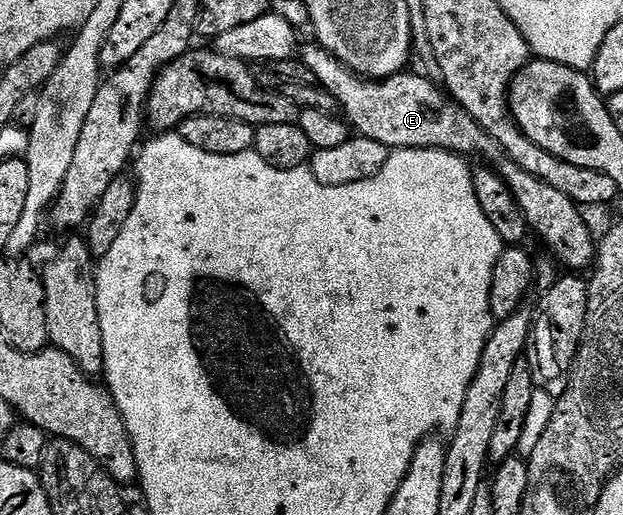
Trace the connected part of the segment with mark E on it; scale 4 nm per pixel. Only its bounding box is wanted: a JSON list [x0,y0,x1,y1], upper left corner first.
[299,44,598,272]

